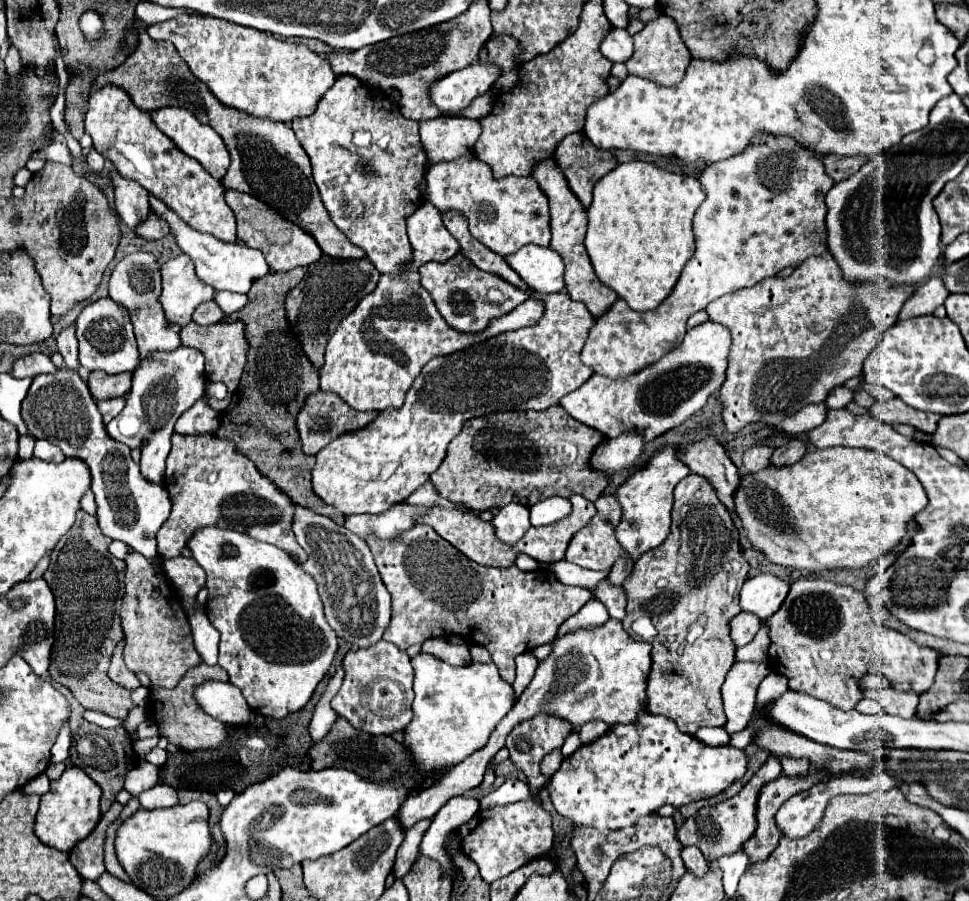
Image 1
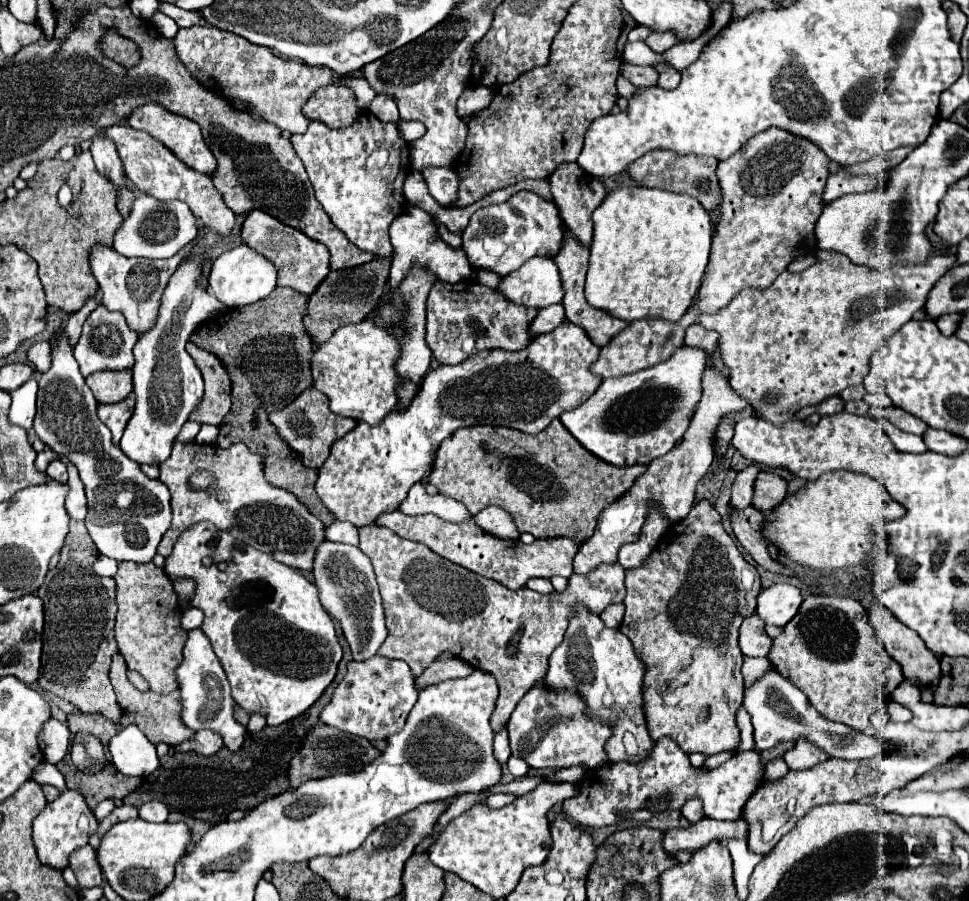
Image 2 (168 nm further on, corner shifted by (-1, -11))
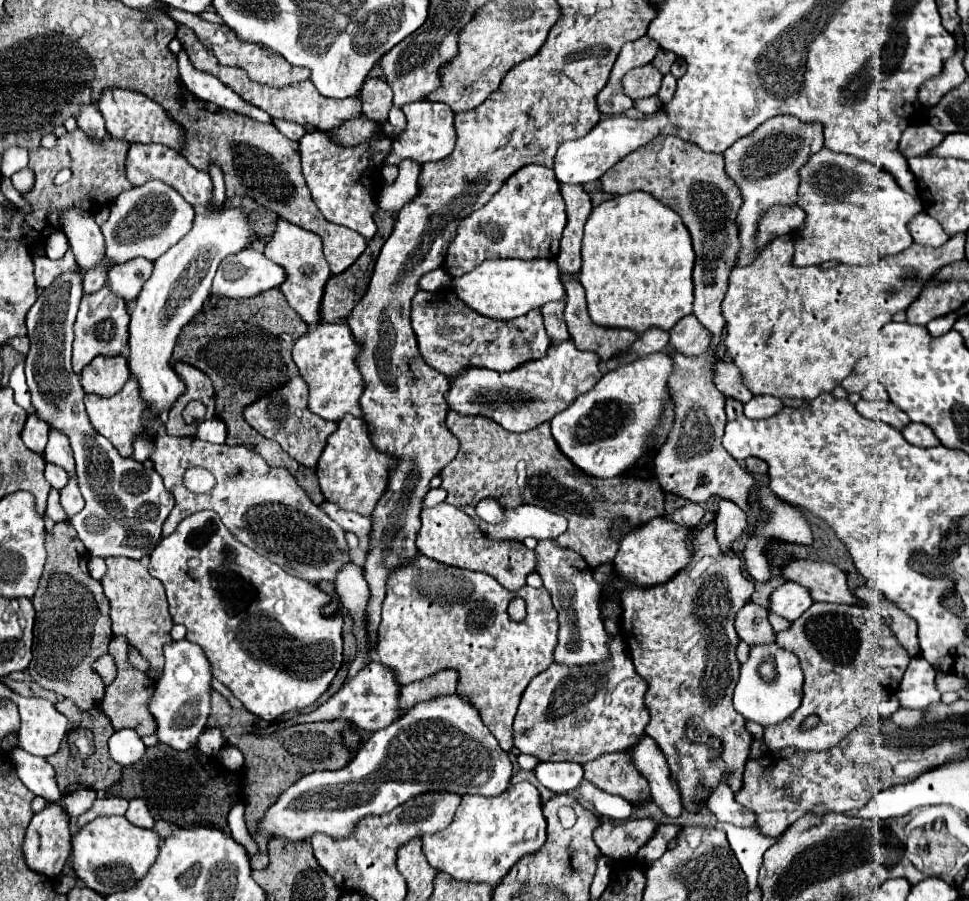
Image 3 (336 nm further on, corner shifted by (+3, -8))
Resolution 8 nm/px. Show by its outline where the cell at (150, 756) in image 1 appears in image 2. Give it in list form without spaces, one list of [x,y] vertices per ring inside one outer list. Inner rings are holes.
[[[133,724],[117,732],[111,738],[111,762],[119,772],[127,776],[149,776],[159,768],[159,757],[155,746],[145,738],[145,734]]]

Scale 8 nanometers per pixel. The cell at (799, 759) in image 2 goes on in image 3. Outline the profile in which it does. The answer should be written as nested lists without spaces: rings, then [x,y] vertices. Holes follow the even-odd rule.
[[[813,603],[797,621],[791,623],[787,631],[777,633],[777,643],[783,649],[797,653],[805,671],[805,683],[801,705],[793,713],[793,717],[789,717],[789,721],[783,721],[781,725],[769,725],[769,729],[765,729],[763,741],[769,749],[797,747],[801,751],[823,751],[837,745],[869,715],[869,697],[875,695],[875,691],[897,691],[897,685],[901,683],[901,677],[911,661],[909,653],[905,653],[905,647],[897,641],[897,637],[893,637],[887,621],[877,611],[859,605]],[[809,715],[817,715],[819,723],[811,729],[803,729],[803,721]]]

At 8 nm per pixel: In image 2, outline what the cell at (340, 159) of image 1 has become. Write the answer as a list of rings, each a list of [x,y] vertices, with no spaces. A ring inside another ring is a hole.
[[[363,110],[347,128],[329,128],[321,120],[311,120],[305,134],[291,136],[297,156],[303,160],[309,180],[313,184],[315,196],[331,222],[361,250],[371,252],[373,256],[391,258],[395,256],[393,244],[389,242],[389,224],[403,212],[405,196],[403,182],[411,172],[409,164],[409,142],[401,140],[397,124],[381,122],[373,112]]]

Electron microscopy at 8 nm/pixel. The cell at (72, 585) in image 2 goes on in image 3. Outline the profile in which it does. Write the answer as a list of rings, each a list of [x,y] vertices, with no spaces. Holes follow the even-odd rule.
[[[61,521],[45,533],[47,563],[39,589],[31,599],[37,615],[33,629],[33,659],[27,671],[35,683],[71,699],[81,711],[87,711],[97,707],[105,693],[105,685],[91,669],[91,663],[107,653],[109,641],[113,639],[109,601],[103,595],[101,583],[89,577],[89,551],[79,541],[73,525]]]

